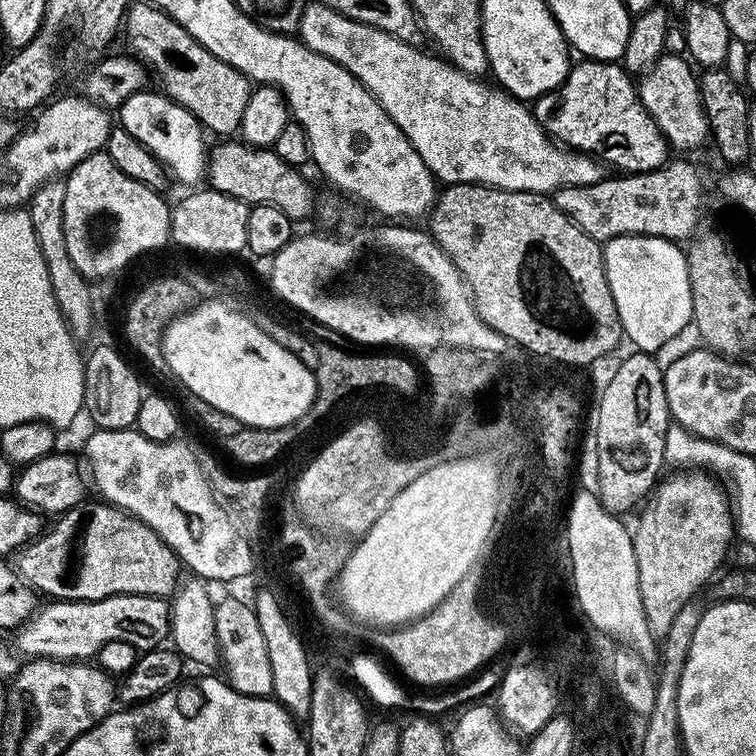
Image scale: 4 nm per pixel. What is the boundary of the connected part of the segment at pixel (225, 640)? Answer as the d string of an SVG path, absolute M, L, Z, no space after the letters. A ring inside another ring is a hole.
M226 596L221 601L220 599L213 605L215 610L215 636L218 647L218 654L221 663L226 668L225 677L232 688L238 690L239 693L244 693L247 696L262 696L269 697L273 691L273 676L268 658L268 650L266 650L266 642L262 630L258 624L257 616L253 607L246 601L242 602L234 596Z

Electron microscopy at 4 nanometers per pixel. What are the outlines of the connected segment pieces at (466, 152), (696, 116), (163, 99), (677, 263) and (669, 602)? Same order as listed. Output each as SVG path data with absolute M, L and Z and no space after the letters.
M322 2L309 3L308 7L304 9L304 13L300 19L298 36L307 48L314 50L318 54L322 54L326 58L330 58L334 62L338 62L350 74L354 74L354 78L358 82L362 82L362 86L366 86L366 90L370 90L370 94L380 103L382 110L386 110L386 114L390 114L390 118L399 126L402 134L406 134L406 138L414 146L414 150L418 150L422 162L426 162L426 166L431 170L433 176L436 177L437 181L443 182L445 185L487 184L490 188L505 188L511 192L552 194L555 193L557 188L565 188L571 180L584 180L587 184L597 184L598 181L605 179L605 165L597 157L586 152L565 150L561 147L553 137L545 132L544 125L536 119L533 109L525 101L517 100L516 97L504 91L499 86L493 86L491 83L489 83L490 85L483 84L485 82L483 79L475 76L467 76L467 74L449 64L447 60L441 58L439 55L433 54L433 56L427 56L426 53L419 52L416 46L413 46L407 40L399 40L397 36L386 34L374 26L346 18L342 14L338 14L334 9L327 8Z
M665 54L658 57L638 80L642 106L646 106L669 145L673 149L681 148L684 152L700 148L704 143L707 145L710 140L708 119L700 97L700 81L697 73L692 73L691 67L693 65L684 56Z
M139 90L125 98L118 108L119 127L130 130L130 134L134 134L134 138L138 138L138 142L142 142L146 150L158 157L175 179L177 176L184 184L199 185L199 180L203 181L206 176L205 133L202 131L202 125L181 104L176 104L164 95L163 91L146 91Z
M616 236L603 245L604 269L610 282L610 294L614 294L614 306L618 310L623 335L633 340L641 352L655 353L655 348L672 340L684 327L693 323L692 299L690 298L690 278L688 258L679 243L663 240L657 236Z
M676 470L671 474L673 476L665 475L652 488L647 501L648 509L641 514L636 528L634 526L631 529L642 610L645 611L649 629L656 638L667 635L678 610L693 603L697 599L696 591L712 575L715 577L721 571L720 563L728 552L728 543L734 540L734 509L725 485L715 475L704 470Z

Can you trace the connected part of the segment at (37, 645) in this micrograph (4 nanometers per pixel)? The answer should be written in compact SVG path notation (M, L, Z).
M114 595L100 600L49 601L17 631L19 650L28 658L88 660L108 641L126 641L137 651L155 651L171 633L171 607L157 596Z

